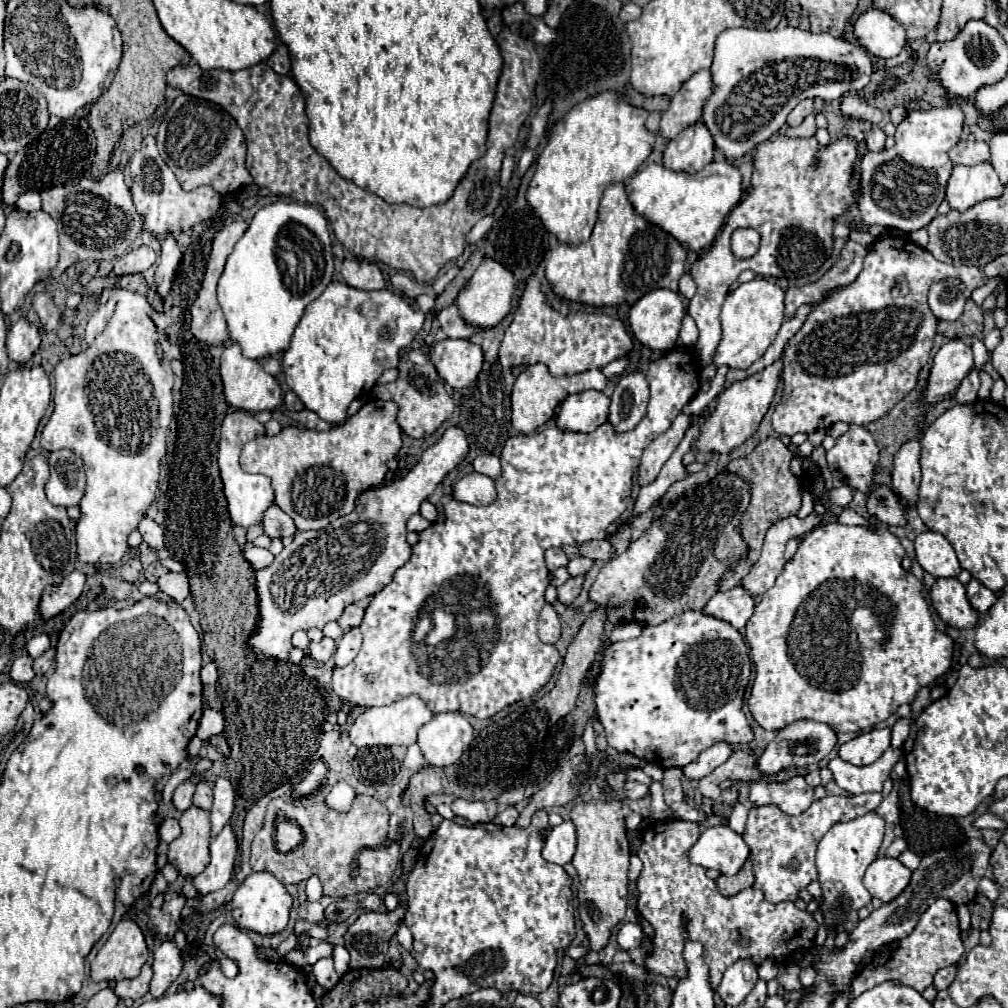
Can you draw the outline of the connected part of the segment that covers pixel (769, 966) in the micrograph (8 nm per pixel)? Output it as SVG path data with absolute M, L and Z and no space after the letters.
M767 959L765 963L759 965L759 979L771 981L771 979L775 979L775 977L777 977L777 965L775 965L771 959Z

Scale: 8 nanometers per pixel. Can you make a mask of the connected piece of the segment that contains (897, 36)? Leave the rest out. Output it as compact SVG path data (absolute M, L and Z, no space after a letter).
M869 9L853 23L853 33L859 43L875 57L897 57L905 45L905 29L885 11Z

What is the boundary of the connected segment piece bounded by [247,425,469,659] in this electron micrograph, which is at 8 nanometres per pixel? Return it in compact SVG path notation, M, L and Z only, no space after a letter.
M457 425L447 427L441 439L423 451L419 463L405 477L365 491L357 507L329 527L297 531L275 561L255 573L261 621L247 641L249 649L265 657L287 659L293 647L291 635L297 629L323 629L325 623L339 619L349 603L381 591L411 555L411 545L405 541L407 519L419 513L421 501L435 491L443 477L453 471L467 453L467 433Z

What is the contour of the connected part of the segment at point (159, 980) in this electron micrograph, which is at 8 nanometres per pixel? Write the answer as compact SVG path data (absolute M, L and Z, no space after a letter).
M163 941L155 951L153 959L153 979L151 979L151 995L161 997L169 989L169 985L179 977L183 967L183 959L173 941Z

